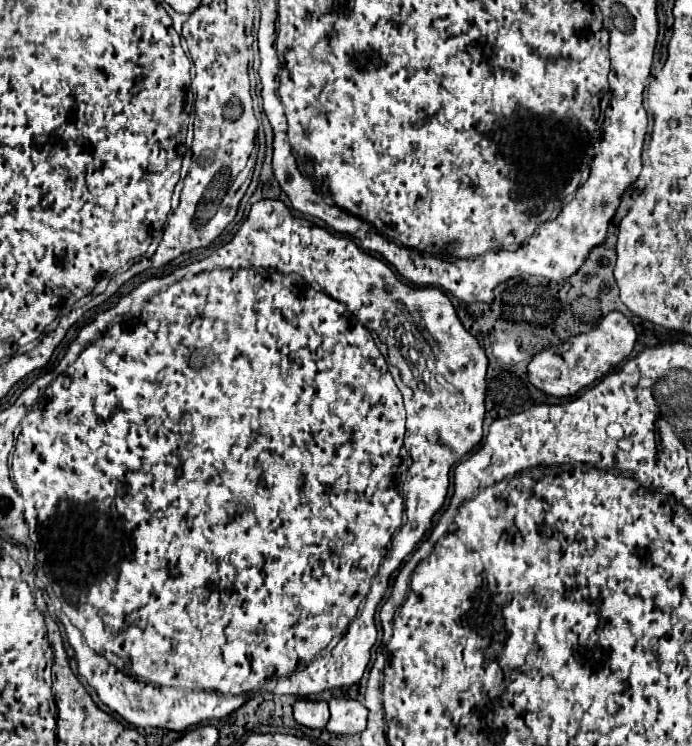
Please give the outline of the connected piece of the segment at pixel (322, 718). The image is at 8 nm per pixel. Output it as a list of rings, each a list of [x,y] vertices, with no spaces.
[[[297,700],[293,704],[293,716],[307,728],[325,728],[329,720],[329,706],[325,700]]]

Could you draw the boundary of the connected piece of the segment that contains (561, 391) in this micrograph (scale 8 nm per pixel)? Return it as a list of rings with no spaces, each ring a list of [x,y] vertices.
[[[611,312],[607,318],[603,318],[603,322],[595,330],[591,330],[591,334],[573,336],[561,346],[551,346],[539,352],[527,366],[529,382],[549,396],[557,398],[573,396],[581,388],[605,376],[613,366],[623,362],[631,354],[635,340],[637,334],[629,320],[621,312]]]

